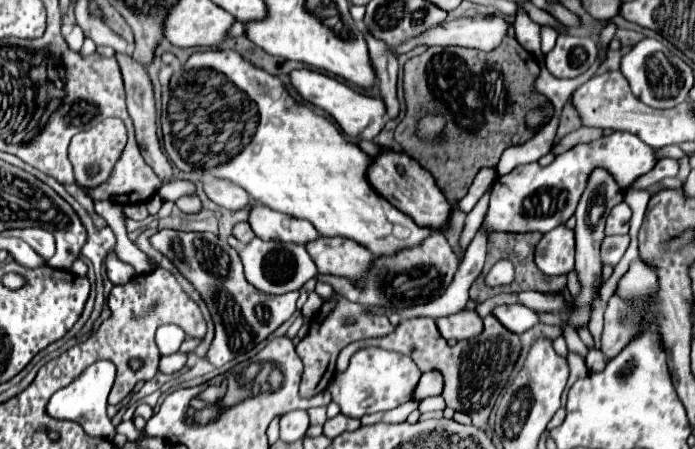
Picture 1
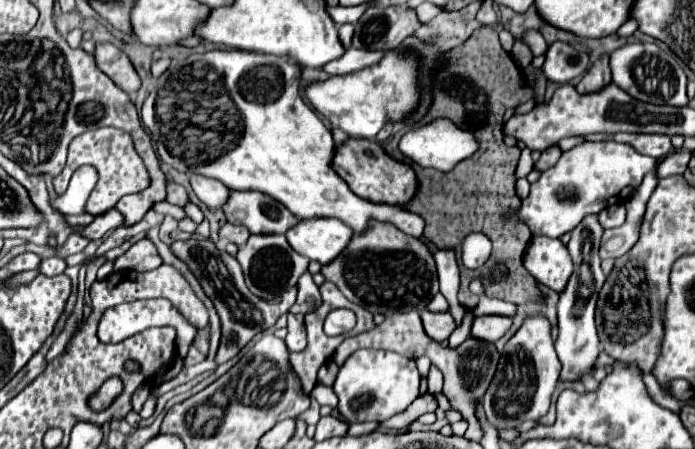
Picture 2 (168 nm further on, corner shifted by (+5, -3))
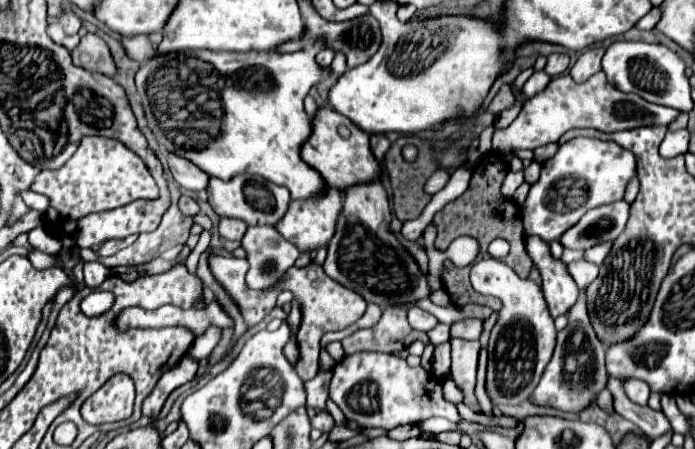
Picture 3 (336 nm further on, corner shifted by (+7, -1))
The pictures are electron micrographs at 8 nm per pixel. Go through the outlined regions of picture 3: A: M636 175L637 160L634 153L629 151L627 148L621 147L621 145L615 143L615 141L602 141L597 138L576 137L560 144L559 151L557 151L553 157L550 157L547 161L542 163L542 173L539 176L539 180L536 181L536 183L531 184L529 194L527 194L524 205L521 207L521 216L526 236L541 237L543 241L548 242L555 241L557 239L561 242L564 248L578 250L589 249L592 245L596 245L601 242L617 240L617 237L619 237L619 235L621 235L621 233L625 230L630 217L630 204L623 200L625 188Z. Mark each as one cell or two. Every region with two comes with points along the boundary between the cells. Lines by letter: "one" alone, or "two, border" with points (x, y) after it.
A: two, border (622, 200), (615, 200), (591, 208), (559, 239)

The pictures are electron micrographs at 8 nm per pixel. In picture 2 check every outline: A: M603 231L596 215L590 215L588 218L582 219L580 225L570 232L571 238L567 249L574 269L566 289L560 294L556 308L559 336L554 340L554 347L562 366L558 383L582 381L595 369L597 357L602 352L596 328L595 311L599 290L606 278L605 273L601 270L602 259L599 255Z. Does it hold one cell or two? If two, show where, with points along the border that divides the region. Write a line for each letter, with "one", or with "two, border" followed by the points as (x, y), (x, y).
A: one

